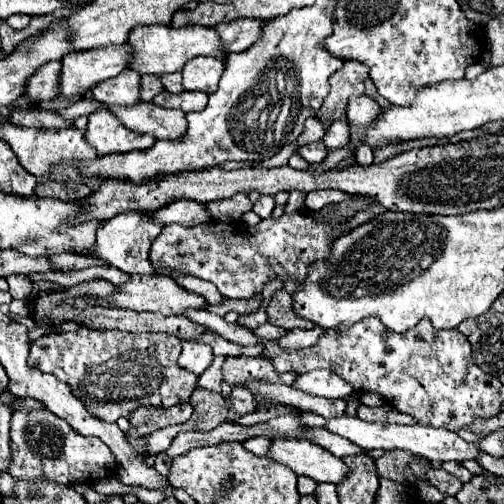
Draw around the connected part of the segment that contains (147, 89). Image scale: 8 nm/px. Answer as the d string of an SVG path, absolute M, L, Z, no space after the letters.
M142 76L142 80L140 80L140 98L142 100L150 102L162 90L164 90L164 86L162 86L158 76Z

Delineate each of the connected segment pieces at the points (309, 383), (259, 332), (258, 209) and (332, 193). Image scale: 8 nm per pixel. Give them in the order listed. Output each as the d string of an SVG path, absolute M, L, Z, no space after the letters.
M312 370L306 372L302 376L298 376L298 380L294 382L294 388L314 394L314 396L324 396L324 398L348 398L354 388L342 380L338 374L328 372L328 370Z
M266 322L266 324L260 324L256 330L254 330L254 336L260 336L260 340L278 340L280 336L284 334L282 328Z
M262 195L258 202L253 204L252 211L256 212L260 218L270 218L272 210L275 208L274 196Z
M312 190L306 196L306 208L308 210L320 210L326 204L342 202L346 198L350 198L350 196L346 192L340 192L340 190Z

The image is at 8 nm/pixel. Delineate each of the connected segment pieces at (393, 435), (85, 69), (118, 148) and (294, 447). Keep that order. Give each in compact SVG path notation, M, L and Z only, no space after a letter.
M334 416L326 420L326 430L348 438L350 442L358 444L360 448L366 450L408 450L412 454L424 456L430 462L446 462L446 460L454 460L454 462L462 462L462 460L472 460L478 456L478 448L466 440L462 440L456 432L450 432L446 428L432 428L432 426L422 426L422 424L414 424L414 426L400 426L400 424L382 424L382 422L366 422L360 420L358 416Z
M102 46L70 52L62 58L60 96L84 96L94 84L118 76L130 64L130 46Z
M106 108L96 110L88 116L88 128L84 136L86 136L86 142L98 152L98 156L106 156L114 152L148 150L156 142L154 136L128 130Z
M304 440L286 442L286 460L276 460L292 468L294 474L304 474L316 482L334 482L340 484L348 476L348 468L342 458L332 456L322 446Z

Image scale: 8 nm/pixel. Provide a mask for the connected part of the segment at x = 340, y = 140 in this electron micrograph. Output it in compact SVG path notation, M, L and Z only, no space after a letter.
M345 119L334 122L323 137L327 149L345 146L350 141L349 127Z

